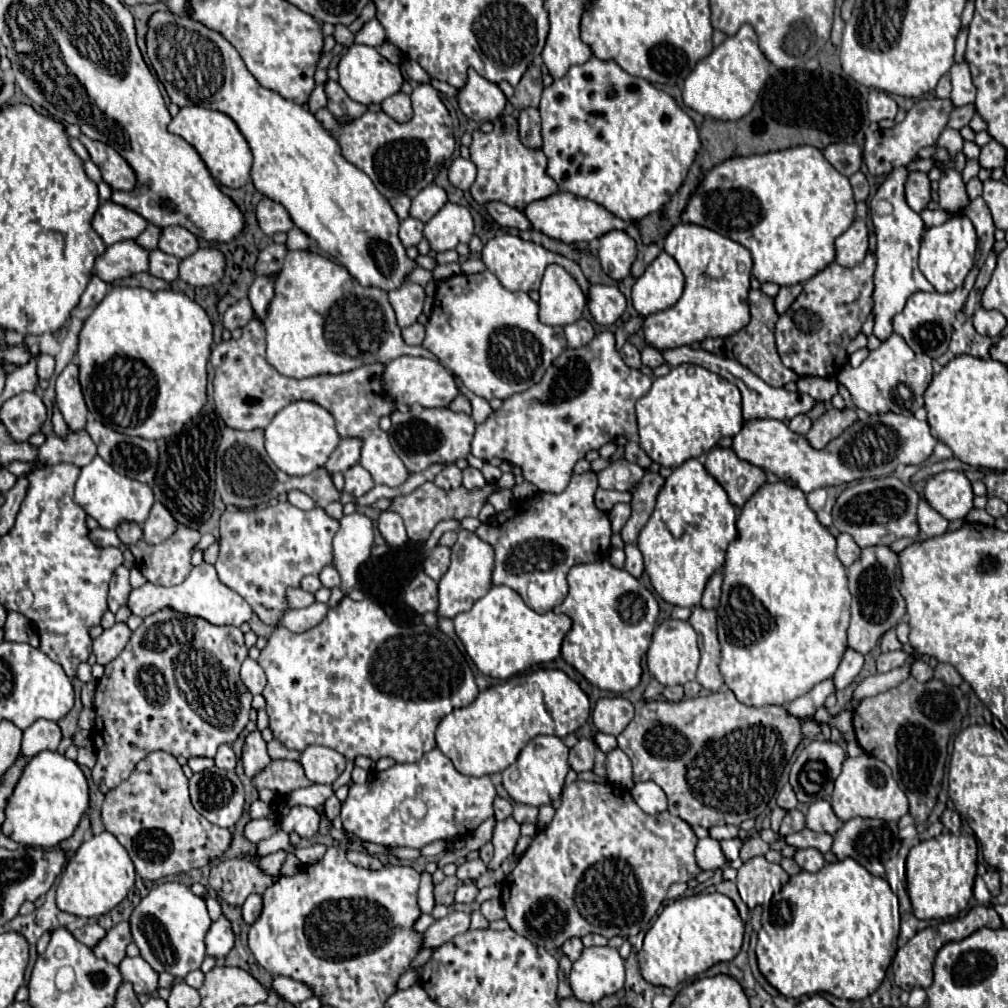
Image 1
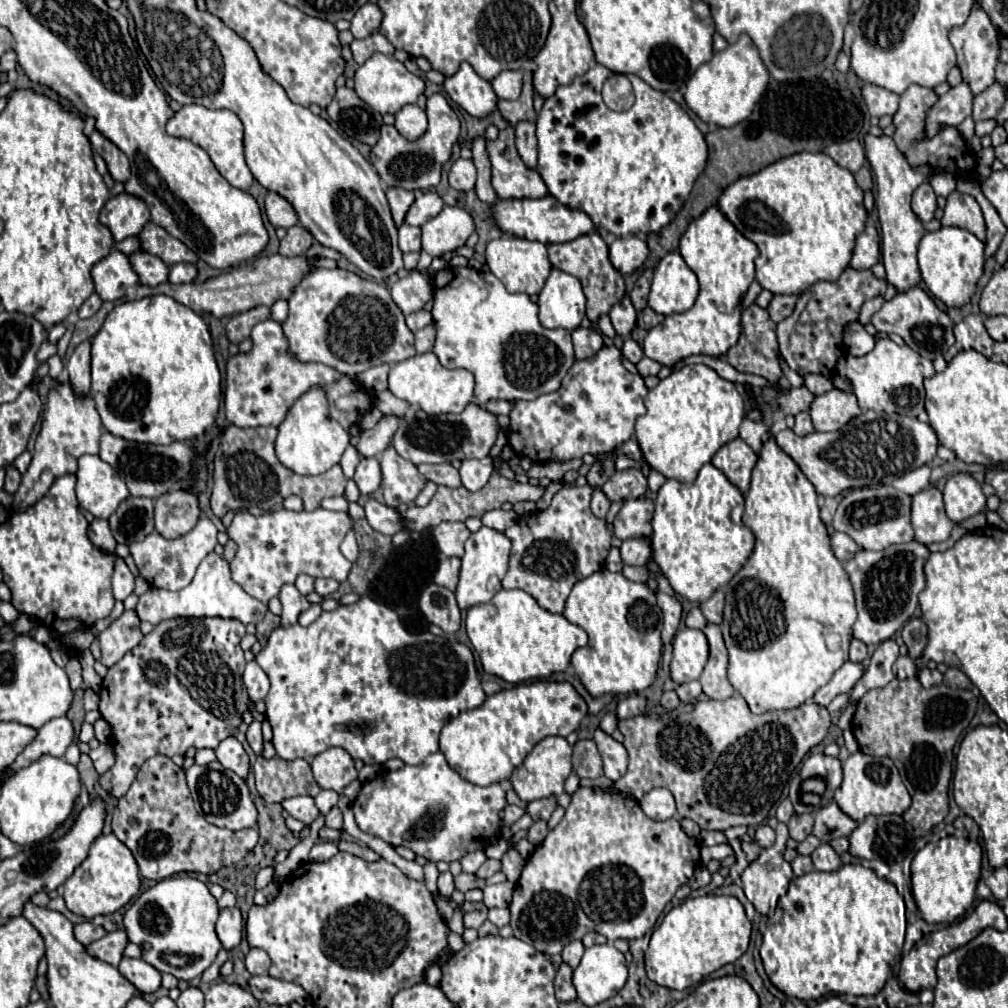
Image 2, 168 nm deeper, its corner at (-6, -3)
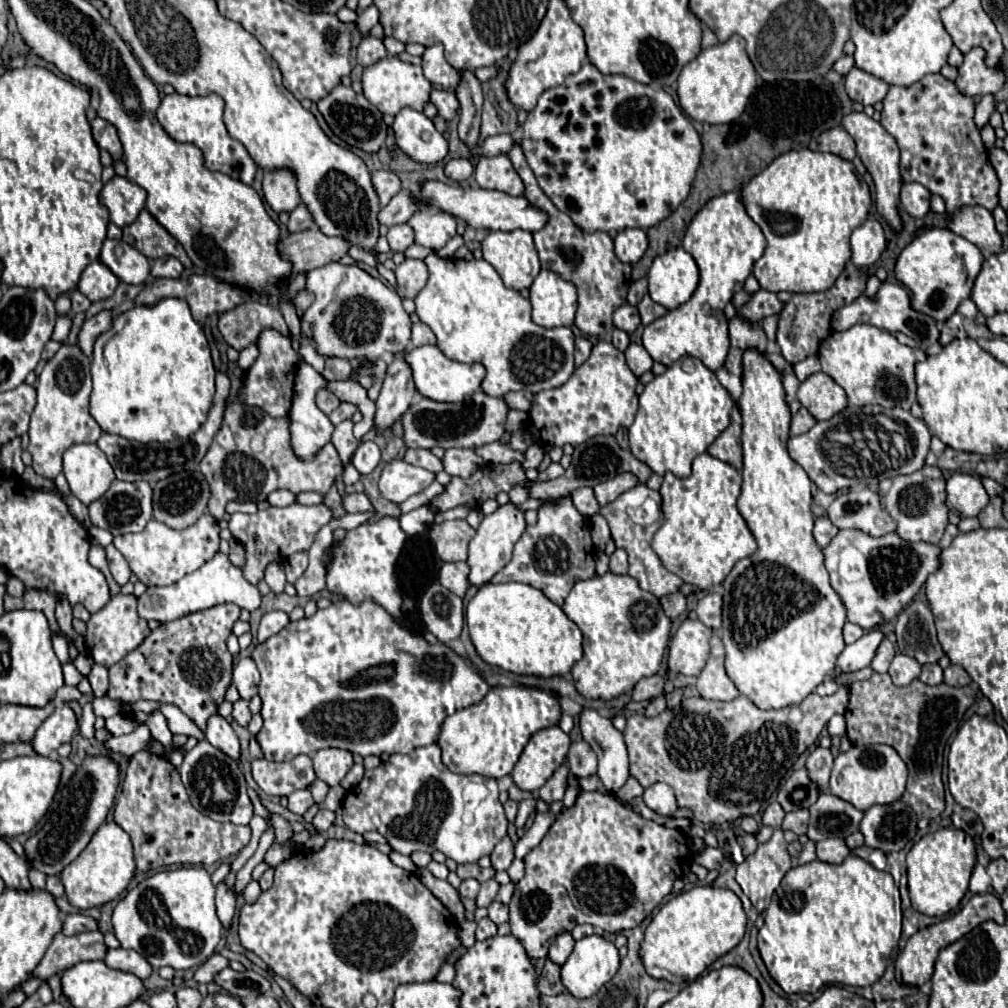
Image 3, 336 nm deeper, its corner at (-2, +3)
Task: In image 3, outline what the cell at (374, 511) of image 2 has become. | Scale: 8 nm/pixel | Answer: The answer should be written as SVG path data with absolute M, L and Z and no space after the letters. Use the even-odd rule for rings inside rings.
M350 493L344 499L344 509L348 513L368 513L368 511L372 511L372 503L366 497L366 493Z

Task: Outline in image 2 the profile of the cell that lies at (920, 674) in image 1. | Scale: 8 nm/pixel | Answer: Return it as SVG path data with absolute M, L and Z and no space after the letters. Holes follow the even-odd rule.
M924 667L922 671L920 671L920 675L918 675L918 681L926 687L926 689L930 689L932 685L940 685L942 683L942 673L938 671L938 669L928 669L928 667Z

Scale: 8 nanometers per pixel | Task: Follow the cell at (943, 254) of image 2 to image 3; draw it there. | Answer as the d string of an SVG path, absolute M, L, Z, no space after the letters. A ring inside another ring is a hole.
M930 229L918 235L898 257L896 277L912 293L912 307L934 317L936 321L948 319L972 291L980 273L984 257L974 243L956 235L950 229Z

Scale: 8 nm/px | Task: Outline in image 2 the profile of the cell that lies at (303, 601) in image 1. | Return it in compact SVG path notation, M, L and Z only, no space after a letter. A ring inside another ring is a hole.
M284 585L280 589L280 603L282 603L280 627L296 625L298 623L298 615L310 607L306 597L294 585Z

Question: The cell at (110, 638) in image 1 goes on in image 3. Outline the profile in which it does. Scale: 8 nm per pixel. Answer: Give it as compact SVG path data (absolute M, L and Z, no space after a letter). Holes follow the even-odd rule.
M122 593L112 597L104 609L94 613L86 625L88 625L88 633L84 637L86 651L94 659L94 663L104 665L104 667L118 663L126 653L136 649L144 641L144 637L150 633L146 621L142 617L138 617L136 597L134 595L122 595Z

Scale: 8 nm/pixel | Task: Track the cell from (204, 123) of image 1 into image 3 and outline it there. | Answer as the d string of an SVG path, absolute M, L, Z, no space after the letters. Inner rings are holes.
M178 93L166 95L156 111L156 117L160 125L166 129L166 133L182 143L192 143L204 153L206 167L210 171L220 171L224 175L230 175L232 179L238 179L246 185L254 181L256 175L256 163L248 155L242 143L232 139L224 125L224 99L218 95L208 97L184 97Z

